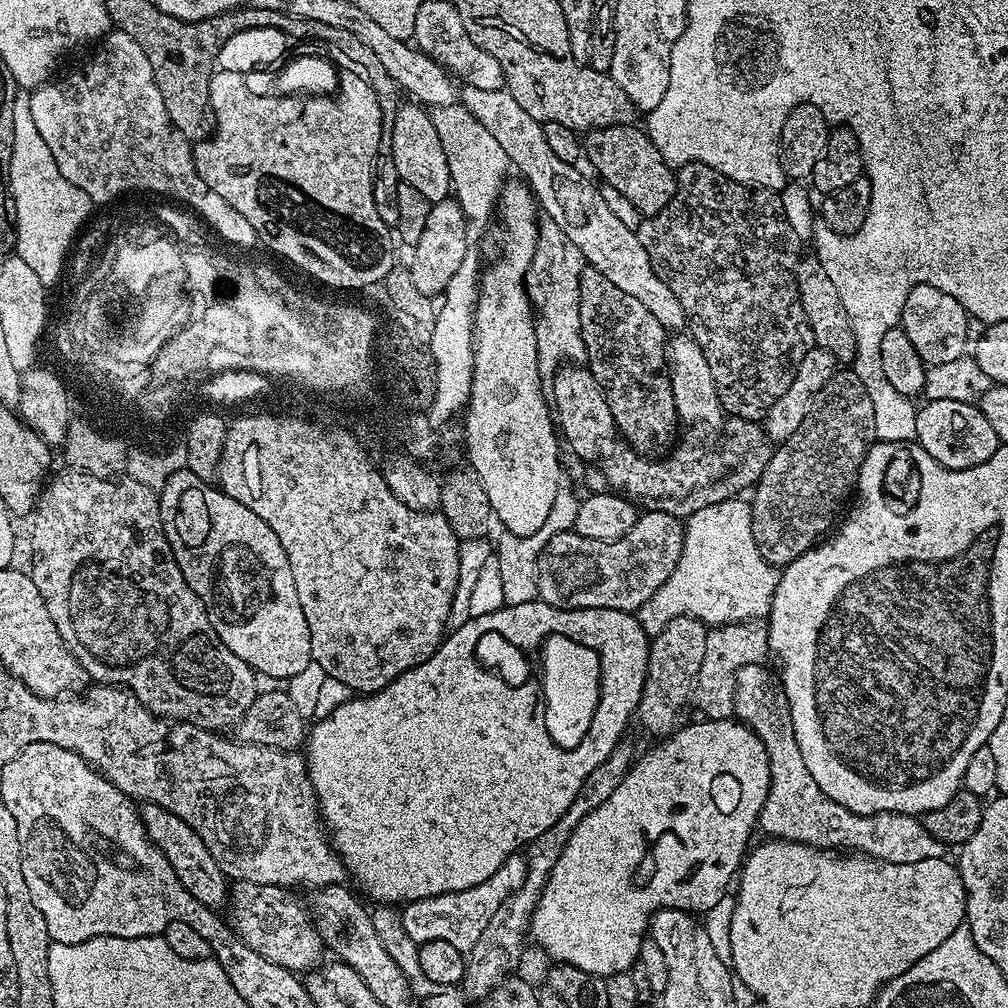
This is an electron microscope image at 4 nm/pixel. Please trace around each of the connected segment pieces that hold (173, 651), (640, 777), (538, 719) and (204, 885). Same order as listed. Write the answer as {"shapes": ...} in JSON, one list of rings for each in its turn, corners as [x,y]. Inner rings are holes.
{"shapes":[[[[75,470],[63,471],[56,477],[53,475],[45,483],[30,516],[32,519],[30,575],[34,586],[38,586],[38,594],[42,594],[42,602],[46,602],[46,610],[50,610],[50,618],[54,618],[54,626],[58,626],[58,634],[62,634],[62,642],[68,644],[74,658],[84,667],[85,672],[93,681],[127,688],[138,698],[138,702],[142,702],[142,706],[149,708],[155,716],[182,720],[209,730],[228,730],[224,728],[230,727],[231,729],[238,725],[257,696],[257,673],[253,672],[249,664],[242,662],[242,658],[238,658],[238,654],[234,654],[234,650],[230,650],[220,641],[214,626],[210,626],[210,618],[206,614],[202,602],[194,594],[194,590],[190,590],[164,533],[164,523],[160,517],[159,495],[142,482],[131,478],[105,478]]],[[[735,718],[708,719],[697,724],[688,722],[677,727],[671,736],[657,744],[660,745],[650,749],[644,757],[640,756],[632,764],[608,801],[602,803],[597,809],[591,810],[578,822],[578,826],[574,827],[553,869],[550,870],[548,882],[541,890],[530,925],[531,939],[536,939],[537,946],[549,956],[549,961],[578,966],[578,970],[586,970],[590,974],[605,978],[619,972],[629,971],[640,959],[640,947],[646,939],[652,916],[659,908],[677,908],[683,912],[705,914],[711,910],[712,906],[717,905],[720,899],[729,895],[730,889],[737,879],[744,857],[750,848],[748,839],[751,838],[752,831],[757,831],[760,811],[766,802],[766,794],[770,790],[772,781],[770,758],[766,754],[766,746],[762,746],[762,742],[758,738],[758,734],[754,734],[754,730],[750,730]]],[[[539,598],[522,602],[522,606],[509,604],[494,610],[494,614],[474,616],[453,627],[441,640],[434,654],[426,658],[426,662],[396,676],[394,682],[390,682],[382,691],[353,695],[352,699],[338,706],[338,710],[334,710],[332,715],[319,717],[315,721],[317,724],[313,728],[311,725],[306,736],[308,777],[316,791],[320,819],[324,822],[332,849],[344,863],[345,873],[350,880],[361,888],[359,891],[376,904],[403,906],[422,898],[434,898],[438,894],[470,890],[470,886],[486,882],[486,878],[498,871],[511,856],[517,855],[526,842],[538,838],[543,831],[550,830],[566,814],[567,808],[574,802],[575,795],[590,772],[606,761],[616,744],[625,739],[624,731],[628,728],[628,719],[631,716],[633,719],[640,707],[640,695],[646,682],[644,669],[649,643],[650,637],[645,634],[639,619],[631,612],[609,608],[555,608]],[[487,631],[505,634],[516,632],[514,641],[518,650],[532,657],[538,668],[544,671],[544,676],[539,676],[536,670],[532,670],[521,685],[512,686],[507,685],[497,673],[484,668],[476,658],[475,646],[479,636]],[[564,640],[568,640],[568,644],[576,644],[576,648],[588,648],[588,652],[596,656],[594,676],[564,676],[564,660],[548,664],[548,656],[552,656],[552,652],[556,652],[556,656],[564,656]],[[548,643],[556,644],[556,648],[548,648]]],[[[145,803],[139,809],[139,814],[146,834],[158,845],[162,854],[166,854],[182,886],[186,886],[186,890],[190,890],[190,894],[194,894],[194,898],[198,898],[198,902],[206,907],[213,910],[223,909],[228,903],[230,881],[218,866],[218,862],[214,862],[214,854],[206,850],[206,842],[202,842],[202,838],[198,838],[198,834],[194,834],[194,830],[190,830],[190,826],[182,822],[182,818],[178,818],[178,814],[170,814],[170,810],[162,806]]]]}

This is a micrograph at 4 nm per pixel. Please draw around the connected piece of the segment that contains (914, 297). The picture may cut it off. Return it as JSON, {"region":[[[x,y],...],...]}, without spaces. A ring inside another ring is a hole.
{"region":[[[919,284],[914,286],[914,290],[910,290],[910,294],[906,294],[906,306],[902,306],[898,327],[904,331],[906,338],[910,338],[910,343],[913,344],[914,350],[918,350],[918,354],[924,359],[925,365],[931,366],[942,362],[954,362],[954,358],[962,358],[966,355],[970,348],[968,324],[970,325],[968,311],[962,306],[962,302],[958,302],[958,298],[946,294],[944,288]]]}

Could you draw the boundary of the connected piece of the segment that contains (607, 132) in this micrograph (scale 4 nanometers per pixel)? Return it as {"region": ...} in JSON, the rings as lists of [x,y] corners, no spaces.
{"region":[[[615,124],[583,133],[582,156],[592,163],[593,170],[604,179],[603,183],[618,190],[641,217],[658,215],[676,193],[673,165],[665,162],[647,131],[636,124]]]}

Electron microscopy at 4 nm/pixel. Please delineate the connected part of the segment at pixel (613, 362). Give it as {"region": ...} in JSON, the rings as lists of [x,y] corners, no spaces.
{"region":[[[585,266],[580,275],[578,286],[580,295],[580,321],[582,322],[582,342],[586,367],[594,374],[598,386],[602,386],[602,394],[606,394],[606,406],[610,406],[610,414],[616,423],[617,433],[628,447],[647,457],[664,454],[673,447],[672,435],[676,432],[678,417],[674,406],[674,394],[668,377],[668,350],[666,347],[666,330],[638,298],[618,290],[610,278],[598,274],[598,270]]]}

